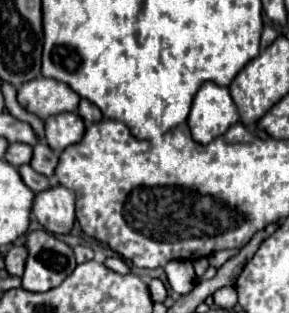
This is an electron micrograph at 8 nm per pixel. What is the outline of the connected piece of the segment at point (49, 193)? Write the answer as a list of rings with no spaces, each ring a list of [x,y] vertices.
[[[52,186],[34,196],[32,212],[52,234],[68,234],[74,224],[74,194],[64,186]]]

